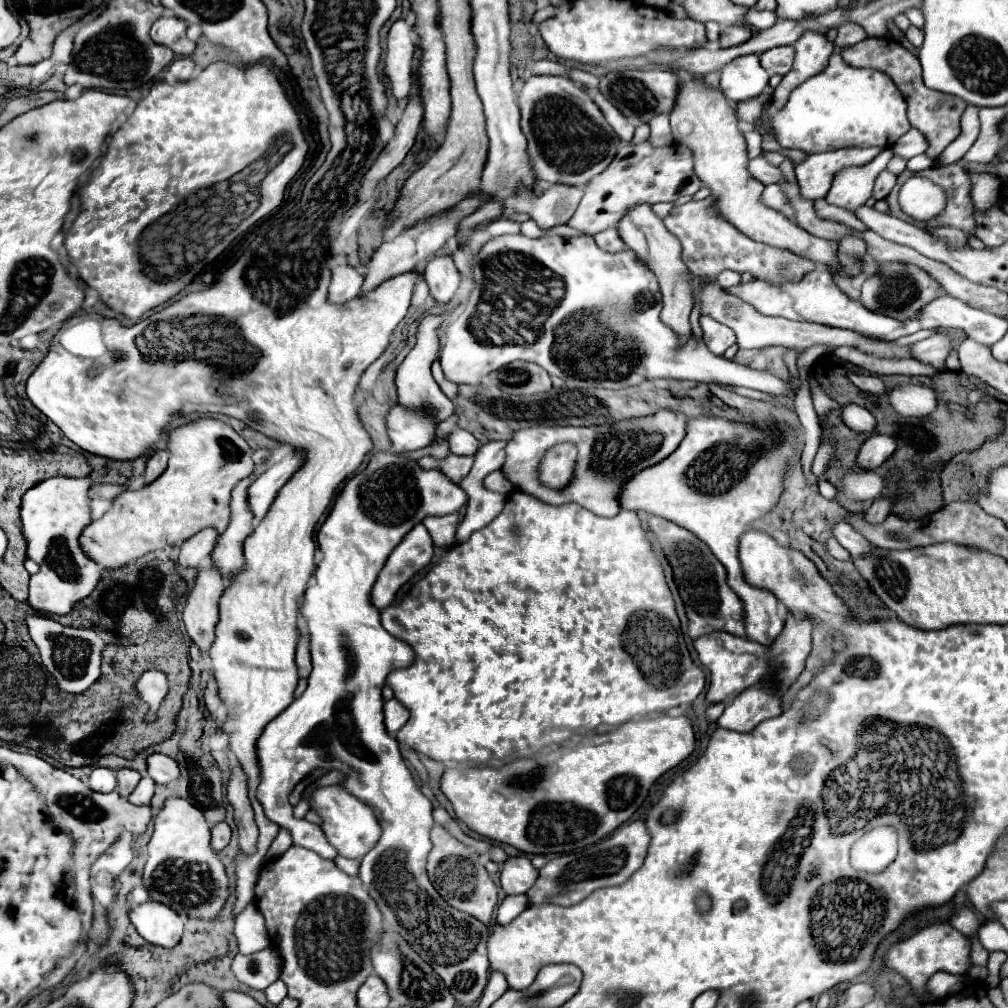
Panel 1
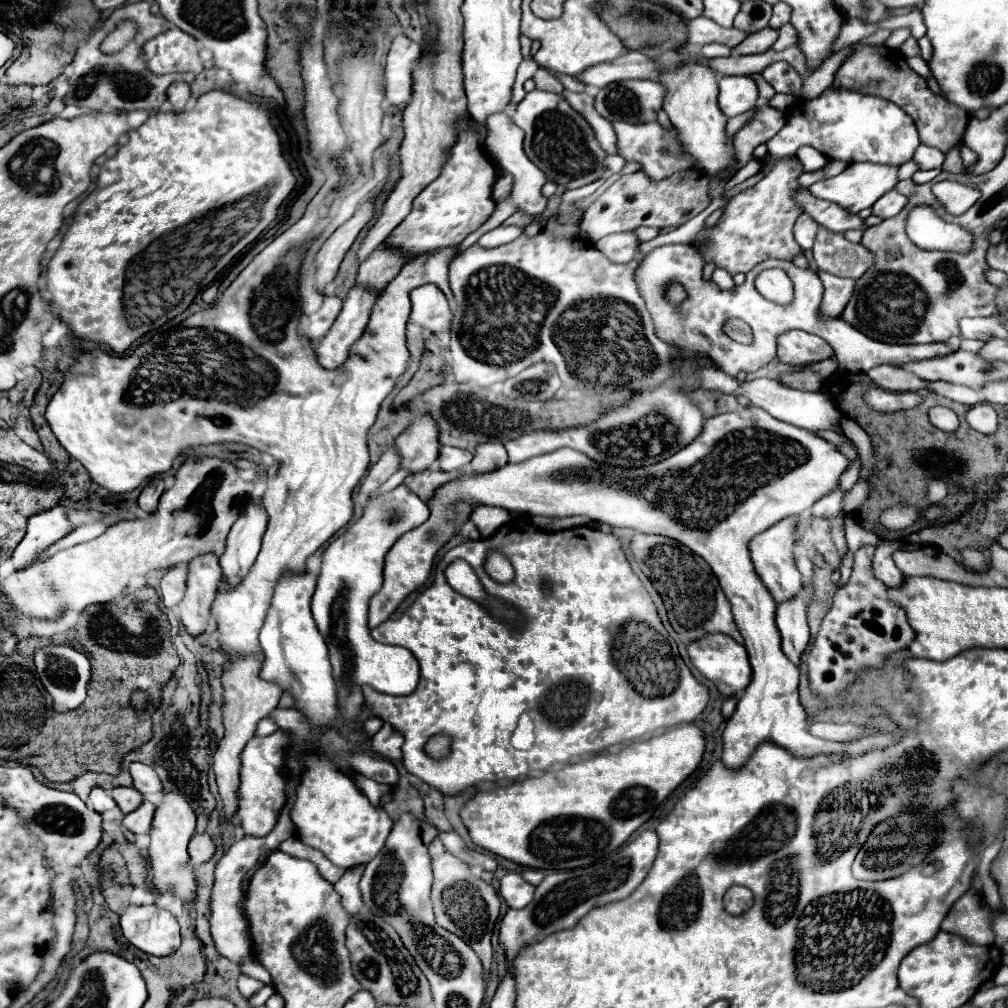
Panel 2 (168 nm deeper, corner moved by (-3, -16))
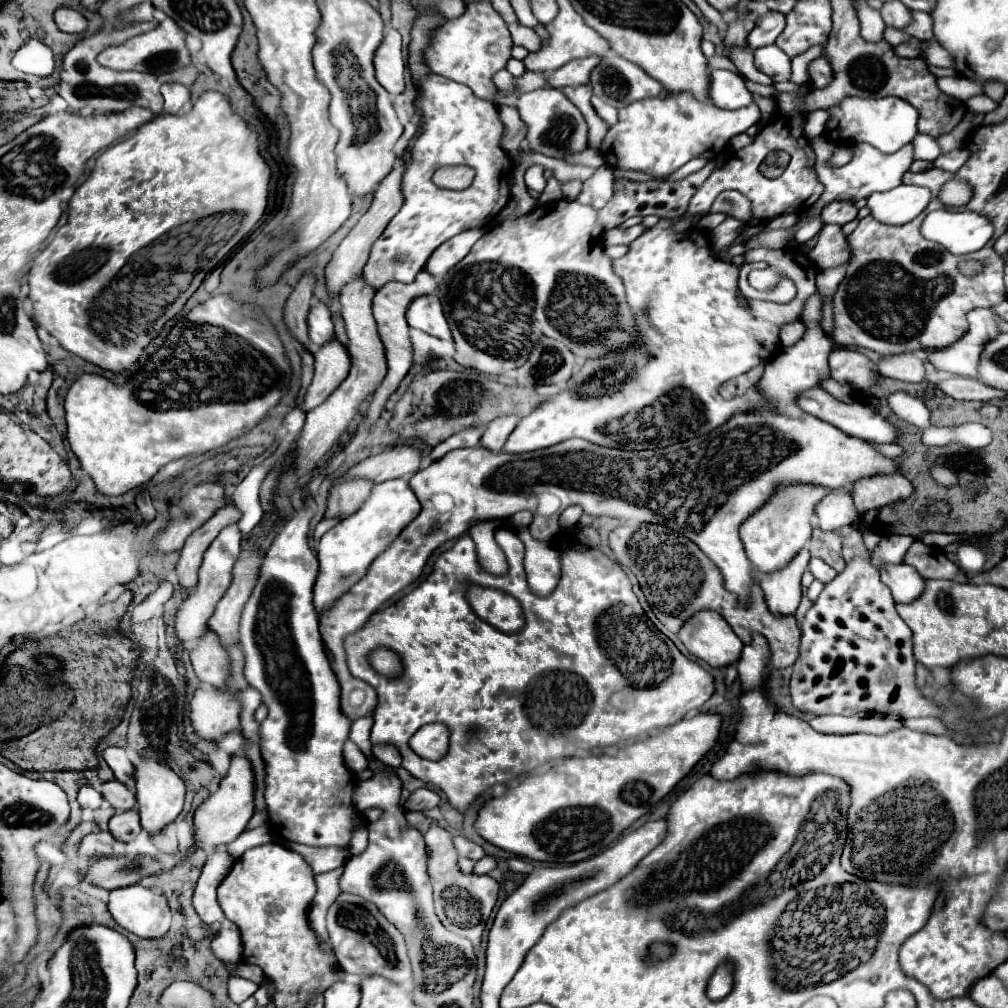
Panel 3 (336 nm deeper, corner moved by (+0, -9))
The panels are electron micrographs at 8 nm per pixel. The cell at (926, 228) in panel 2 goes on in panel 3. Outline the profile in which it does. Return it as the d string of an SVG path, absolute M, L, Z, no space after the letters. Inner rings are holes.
M938 209L926 215L922 235L954 255L968 255L982 249L992 239L994 225L976 211Z

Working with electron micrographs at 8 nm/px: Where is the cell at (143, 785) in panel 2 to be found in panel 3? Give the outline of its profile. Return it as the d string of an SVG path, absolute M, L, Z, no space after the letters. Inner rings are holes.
M106 747L102 751L102 757L110 765L110 769L114 773L114 779L124 783L132 791L134 789L134 779L132 779L134 765L128 761L128 755L124 753L124 749L120 749L120 747Z

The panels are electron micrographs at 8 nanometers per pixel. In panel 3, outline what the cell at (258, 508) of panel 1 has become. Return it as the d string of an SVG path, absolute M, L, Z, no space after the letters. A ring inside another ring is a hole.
M238 527L224 529L214 539L214 543L208 547L208 551L204 553L204 561L198 571L198 583L188 593L188 597L176 607L176 615L174 615L174 635L182 645L188 645L190 641L194 641L206 633L206 623L210 619L210 613L214 613L214 605L220 601L222 593L226 593L226 589L230 587L232 567L240 553L240 543L242 543L240 539L242 539L242 533Z

